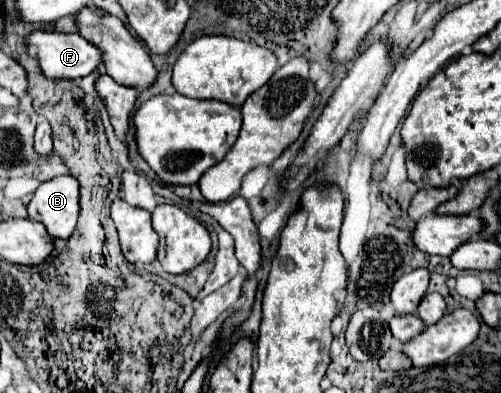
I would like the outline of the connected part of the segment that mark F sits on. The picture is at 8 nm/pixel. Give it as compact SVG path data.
M37 29L27 35L25 45L27 45L27 49L35 47L35 57L39 61L39 67L41 67L43 75L51 81L61 81L61 79L77 81L77 79L93 73L95 67L101 63L99 49L95 49L95 45L91 45L87 39L79 37L77 33L55 33L55 31Z

